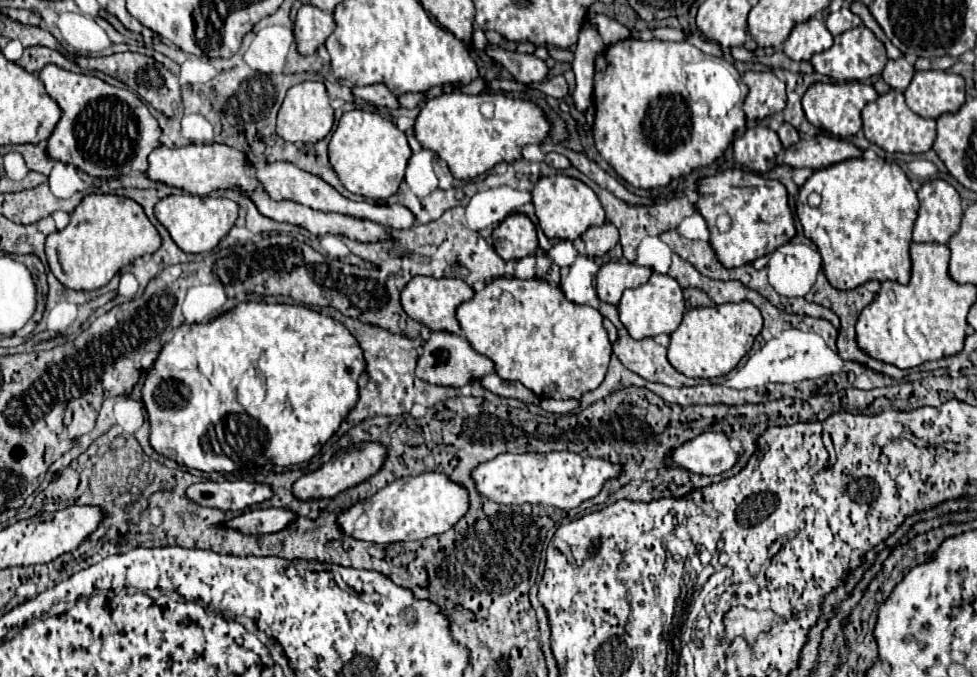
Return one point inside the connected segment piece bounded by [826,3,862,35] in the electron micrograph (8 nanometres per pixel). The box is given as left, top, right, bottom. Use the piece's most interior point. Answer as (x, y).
(842, 20)

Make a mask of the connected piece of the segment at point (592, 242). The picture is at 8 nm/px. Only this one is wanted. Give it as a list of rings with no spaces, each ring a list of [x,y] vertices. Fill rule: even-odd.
[[[604,223],[600,227],[590,227],[578,239],[574,239],[574,249],[586,257],[602,257],[618,243],[618,229],[612,223]]]

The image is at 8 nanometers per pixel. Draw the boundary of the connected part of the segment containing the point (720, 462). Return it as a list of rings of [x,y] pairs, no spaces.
[[[702,433],[668,455],[672,465],[696,475],[720,475],[728,471],[736,459],[738,453],[732,451],[730,441],[722,433]]]

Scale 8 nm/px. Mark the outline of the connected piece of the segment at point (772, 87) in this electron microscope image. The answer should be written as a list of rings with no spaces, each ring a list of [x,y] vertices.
[[[746,71],[742,81],[750,89],[742,105],[747,128],[755,127],[762,119],[786,107],[784,83],[772,71]]]

